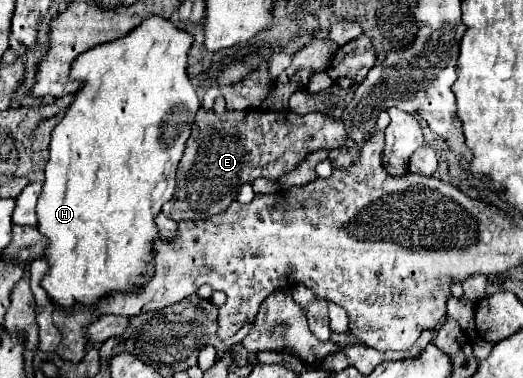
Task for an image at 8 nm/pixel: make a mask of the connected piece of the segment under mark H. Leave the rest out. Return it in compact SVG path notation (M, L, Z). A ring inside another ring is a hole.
M150 16L146 18L140 26L136 26L132 32L128 32L128 36L106 42L106 44L98 44L86 52L82 52L70 66L70 80L80 82L78 92L74 94L74 102L72 106L66 110L64 118L58 122L58 126L52 130L52 142L50 142L50 160L46 164L46 180L44 180L44 188L36 206L36 214L38 214L38 230L48 238L48 250L46 250L46 258L50 262L50 270L48 274L42 278L42 288L48 292L48 296L62 308L66 308L66 312L54 310L54 324L58 326L60 334L62 334L62 342L56 350L58 356L62 356L64 360L72 360L78 362L84 356L84 348L86 348L86 338L84 338L84 326L90 324L90 320L96 320L96 316L90 312L92 306L108 296L110 292L130 292L134 288L138 288L138 284L142 284L142 280L146 280L146 276L150 276L150 264L144 264L146 260L150 260L150 244L160 236L158 228L154 224L154 216L160 212L162 204L168 202L174 194L176 188L176 166L182 158L184 152L184 144L190 136L190 126L194 122L194 116L200 108L200 98L188 78L186 72L186 64L188 64L188 52L192 48L192 34L176 28L170 20L162 18L162 16ZM74 302L80 302L84 308L76 314L70 314Z

